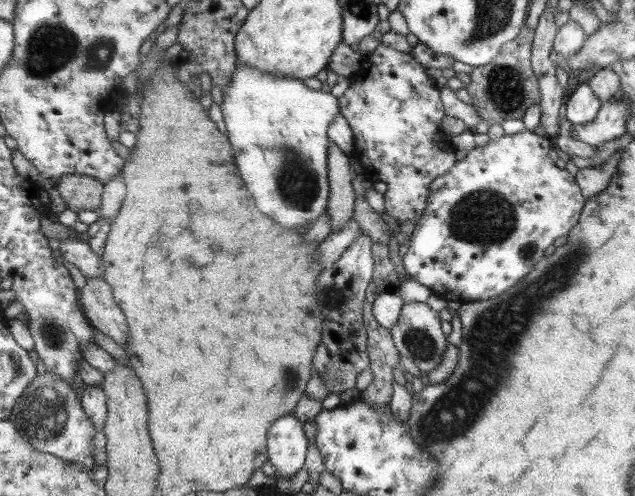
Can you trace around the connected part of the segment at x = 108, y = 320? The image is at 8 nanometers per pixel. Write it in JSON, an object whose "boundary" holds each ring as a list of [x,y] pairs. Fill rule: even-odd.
{"boundary":[[[89,277],[80,288],[80,303],[92,325],[108,335],[122,348],[126,347],[128,327],[124,313],[114,301],[114,289],[102,277]]]}

